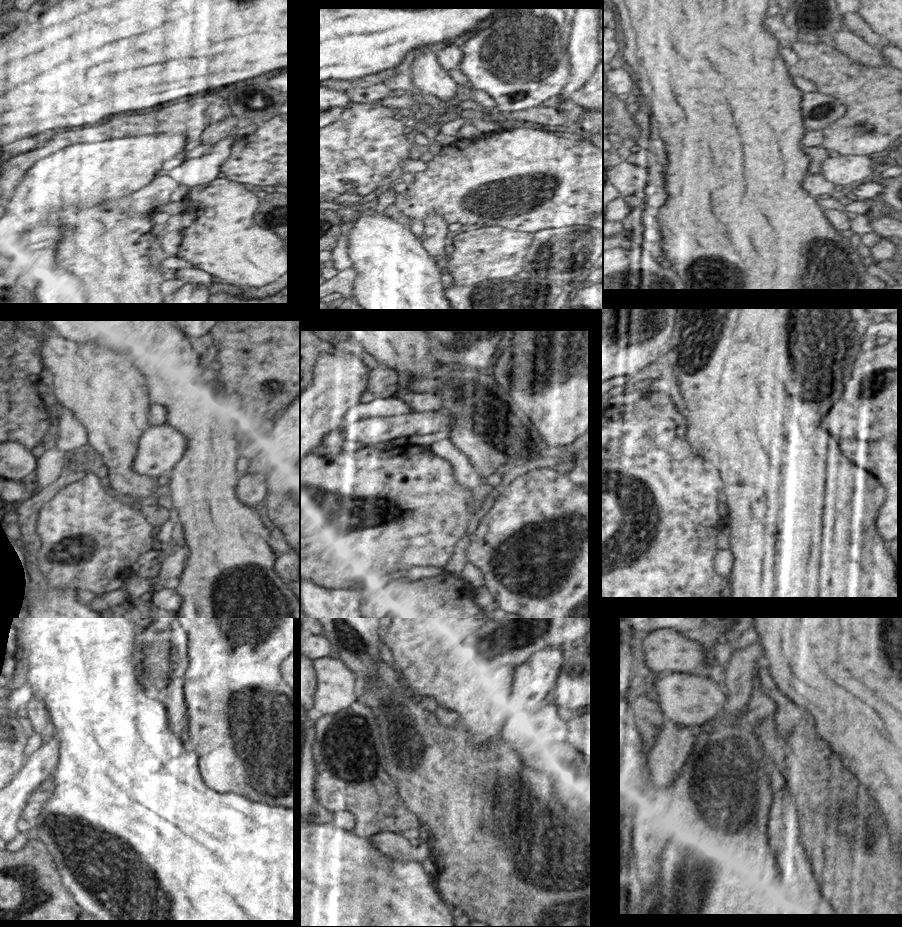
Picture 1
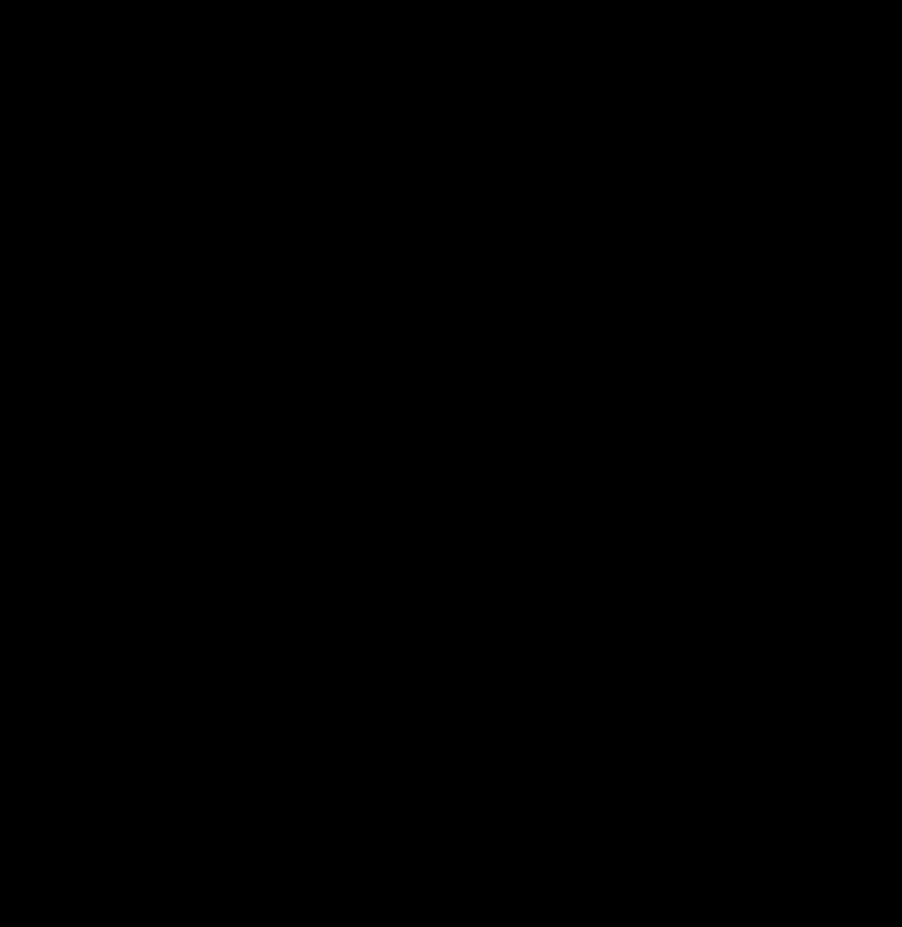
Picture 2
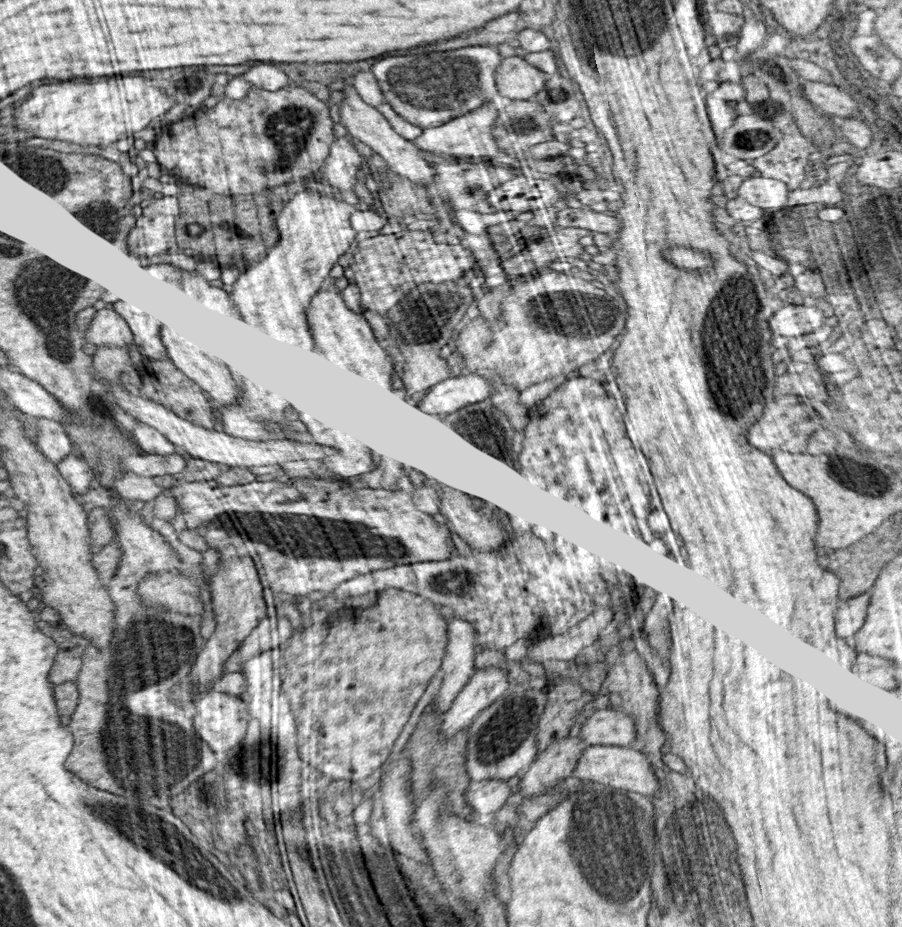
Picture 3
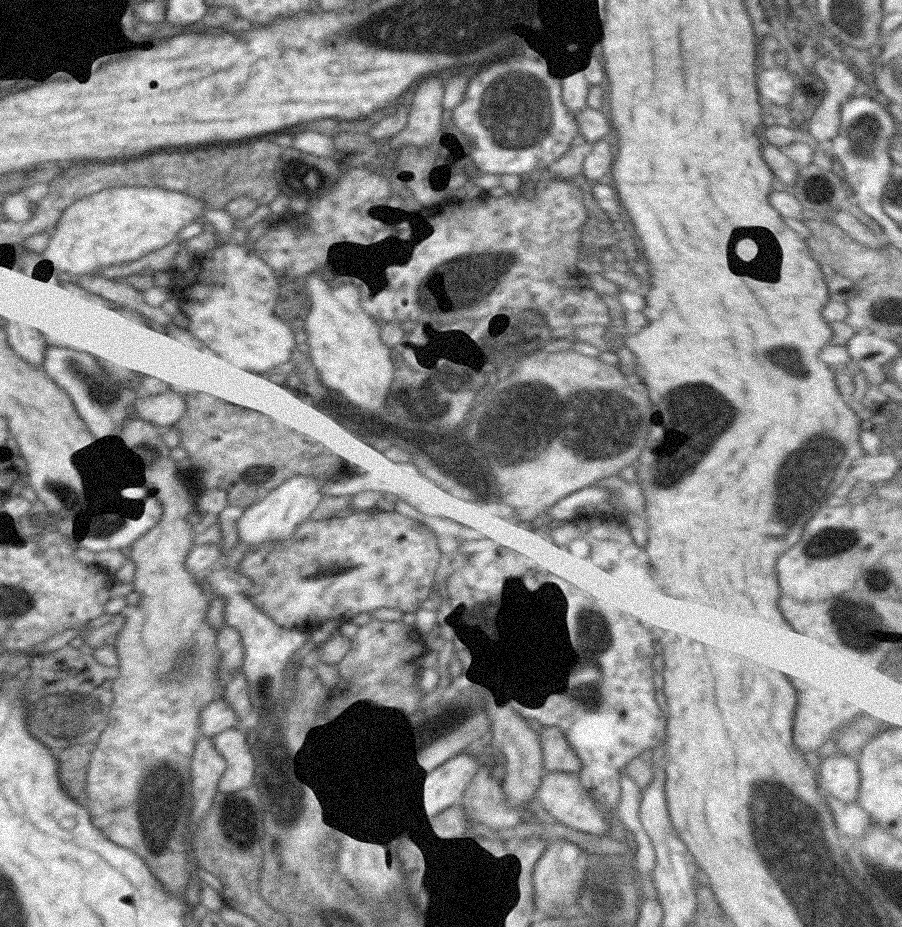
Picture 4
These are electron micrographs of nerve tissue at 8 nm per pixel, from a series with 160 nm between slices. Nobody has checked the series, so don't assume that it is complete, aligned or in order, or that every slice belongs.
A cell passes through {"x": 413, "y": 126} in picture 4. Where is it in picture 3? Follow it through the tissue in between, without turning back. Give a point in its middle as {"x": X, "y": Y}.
{"x": 364, "y": 122}

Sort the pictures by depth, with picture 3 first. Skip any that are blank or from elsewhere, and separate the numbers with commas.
3, 1, 4

